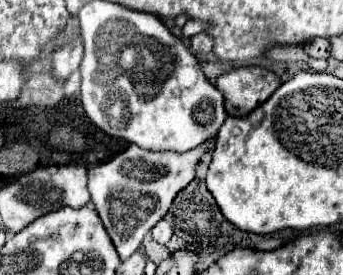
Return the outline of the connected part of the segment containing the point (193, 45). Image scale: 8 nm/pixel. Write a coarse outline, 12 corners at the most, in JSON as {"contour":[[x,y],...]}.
{"contour":[[207,33],[191,37],[189,49],[195,55],[209,53],[213,41]]}

